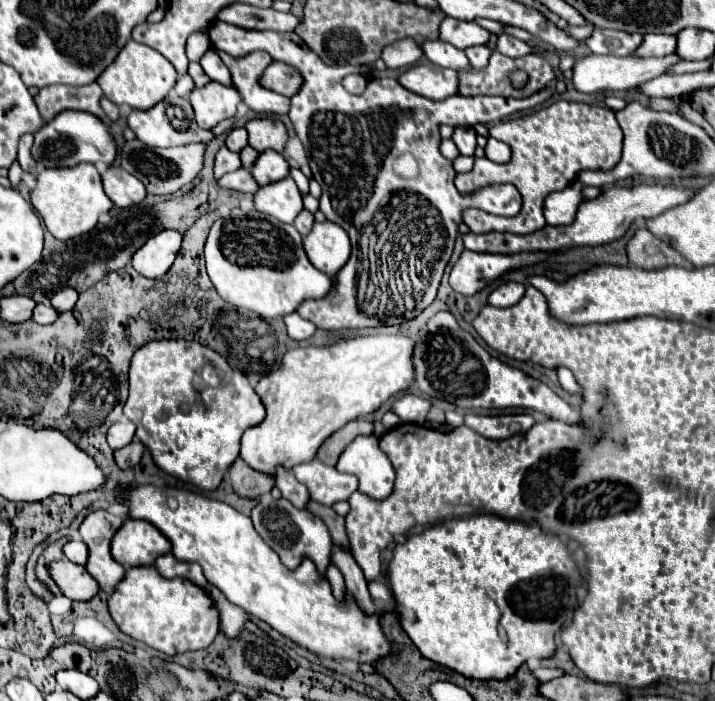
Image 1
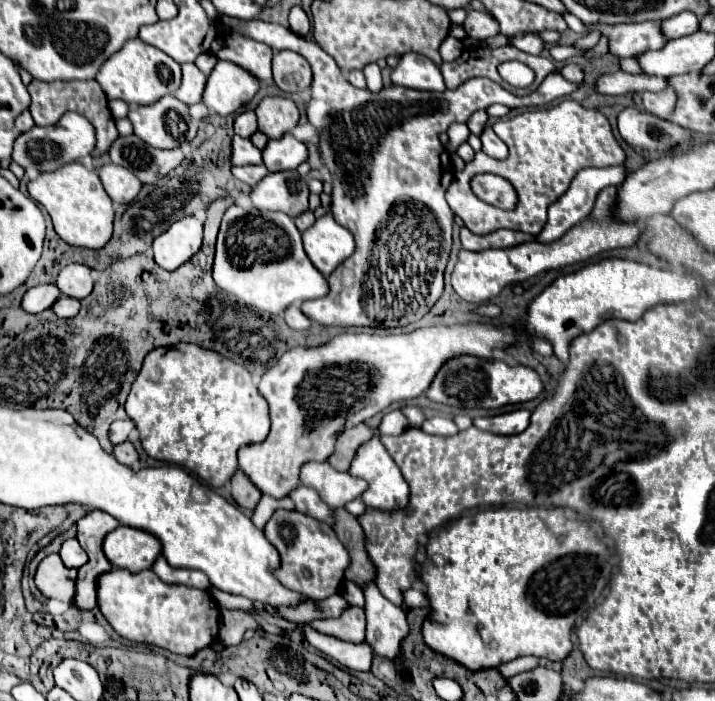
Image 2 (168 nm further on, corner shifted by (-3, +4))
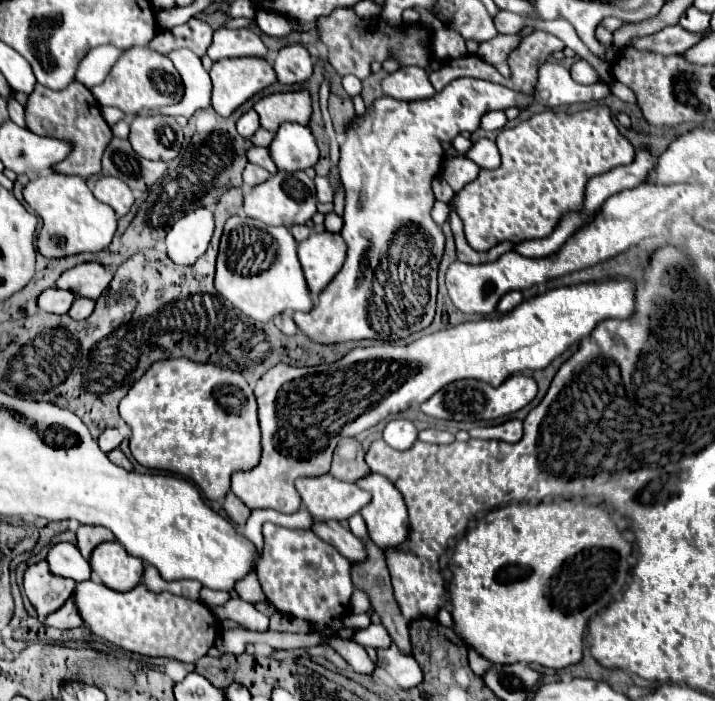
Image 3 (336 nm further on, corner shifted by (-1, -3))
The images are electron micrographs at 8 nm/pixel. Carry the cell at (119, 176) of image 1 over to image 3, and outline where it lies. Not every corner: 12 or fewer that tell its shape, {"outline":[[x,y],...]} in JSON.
{"outline":[[112,176],[98,178],[92,192],[124,216],[134,204],[132,190]]}

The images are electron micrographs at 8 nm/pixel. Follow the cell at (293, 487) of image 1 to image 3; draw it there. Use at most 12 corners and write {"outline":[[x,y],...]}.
{"outline":[[314,522],[312,532],[350,562],[366,558],[364,544],[340,522]]}

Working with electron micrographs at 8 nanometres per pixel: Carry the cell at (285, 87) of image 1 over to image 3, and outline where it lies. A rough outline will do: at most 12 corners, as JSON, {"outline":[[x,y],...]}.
{"outline":[[304,46],[278,52],[274,72],[280,84],[304,84],[312,60]]}

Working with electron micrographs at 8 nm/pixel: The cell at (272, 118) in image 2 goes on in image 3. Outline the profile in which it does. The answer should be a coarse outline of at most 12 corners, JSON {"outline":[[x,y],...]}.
{"outline":[[308,92],[270,94],[254,104],[260,126],[276,134],[284,122],[306,126]]}

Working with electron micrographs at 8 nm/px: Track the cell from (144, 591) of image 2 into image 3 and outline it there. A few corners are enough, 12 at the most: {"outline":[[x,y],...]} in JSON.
{"outline":[[76,584],[90,630],[144,656],[196,662],[218,618],[138,584]]}

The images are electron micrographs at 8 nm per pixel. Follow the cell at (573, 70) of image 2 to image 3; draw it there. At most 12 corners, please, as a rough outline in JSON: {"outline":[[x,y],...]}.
{"outline":[[586,60],[574,62],[570,76],[578,84],[600,82]]}

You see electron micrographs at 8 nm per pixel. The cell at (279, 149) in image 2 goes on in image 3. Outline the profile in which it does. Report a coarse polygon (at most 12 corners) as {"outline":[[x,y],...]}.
{"outline":[[286,122],[270,144],[282,172],[318,162],[308,126]]}

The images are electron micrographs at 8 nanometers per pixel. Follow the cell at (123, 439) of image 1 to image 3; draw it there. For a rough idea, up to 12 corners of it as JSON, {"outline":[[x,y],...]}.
{"outline":[[114,428],[98,438],[100,450],[106,454],[116,450],[122,442]]}

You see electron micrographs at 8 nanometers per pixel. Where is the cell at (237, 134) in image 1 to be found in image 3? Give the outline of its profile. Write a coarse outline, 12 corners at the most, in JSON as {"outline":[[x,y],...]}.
{"outline":[[254,110],[238,120],[236,128],[242,138],[260,128],[258,114]]}

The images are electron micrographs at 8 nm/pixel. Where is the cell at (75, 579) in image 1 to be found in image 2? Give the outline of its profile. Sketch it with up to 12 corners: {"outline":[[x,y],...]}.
{"outline":[[60,555],[44,557],[34,583],[44,597],[66,603],[76,591],[76,569]]}

